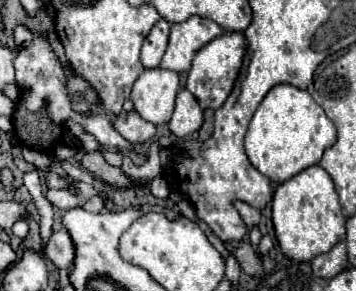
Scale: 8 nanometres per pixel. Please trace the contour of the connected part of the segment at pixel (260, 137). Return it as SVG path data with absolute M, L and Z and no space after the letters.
M290 84L274 86L260 102L246 132L246 154L252 166L272 182L286 182L308 166L320 162L326 148L336 142L336 126L306 90Z

